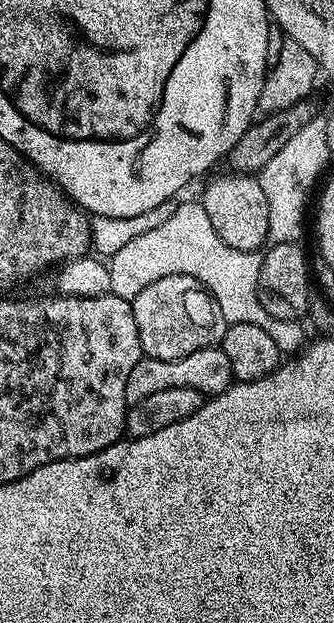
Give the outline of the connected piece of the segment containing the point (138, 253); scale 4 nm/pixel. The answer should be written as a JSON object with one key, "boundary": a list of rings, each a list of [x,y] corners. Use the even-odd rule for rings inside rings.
{"boundary":[[[180,202],[179,208],[168,221],[162,222],[156,229],[143,233],[129,241],[128,245],[121,246],[120,251],[109,256],[110,289],[113,294],[133,300],[144,289],[144,285],[152,285],[152,281],[160,281],[160,277],[169,275],[187,275],[196,277],[206,287],[206,292],[220,305],[220,313],[226,318],[227,324],[243,323],[244,325],[260,325],[264,333],[278,331],[278,319],[266,312],[260,294],[260,280],[262,278],[263,256],[258,251],[237,251],[228,245],[212,229],[212,221],[208,221],[208,213],[201,202]]]}

